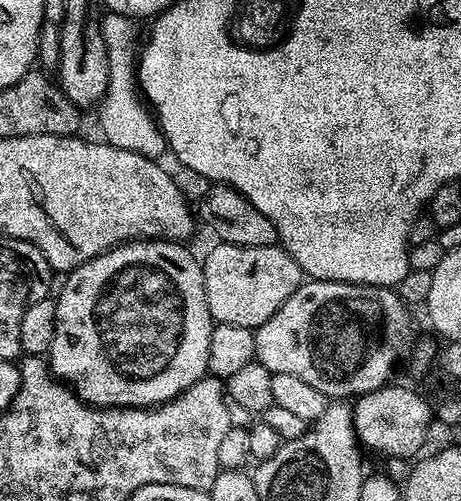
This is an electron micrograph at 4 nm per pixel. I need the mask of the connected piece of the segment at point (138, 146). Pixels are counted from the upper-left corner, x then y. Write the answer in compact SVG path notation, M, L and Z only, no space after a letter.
M109 30L106 38L108 41L110 77L104 98L98 104L98 112L100 111L100 131L104 134L101 135L103 142L114 145L118 149L130 149L130 153L142 153L142 157L159 160L161 158L160 154L165 154L166 144L164 134L160 131L160 126L156 124L151 110L146 106L145 100L138 90L138 47L137 44L132 44L136 39L136 35L132 31Z

